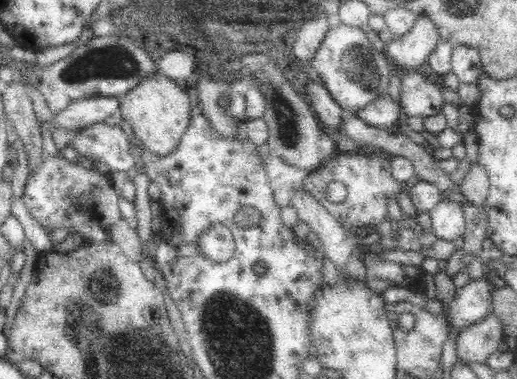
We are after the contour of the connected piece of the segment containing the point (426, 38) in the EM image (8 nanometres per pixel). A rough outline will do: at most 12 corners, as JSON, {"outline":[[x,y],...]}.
{"outline":[[418,17],[405,37],[383,52],[409,71],[424,64],[438,41],[434,25]]}

